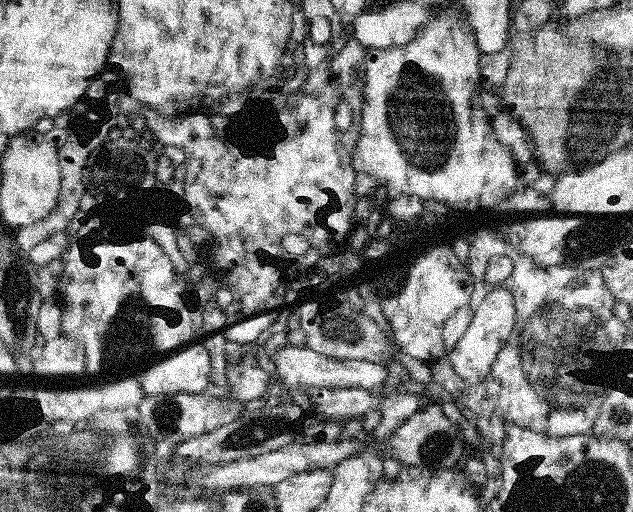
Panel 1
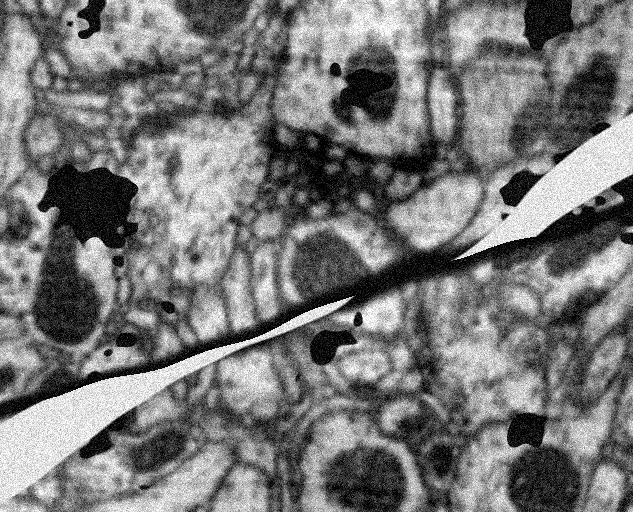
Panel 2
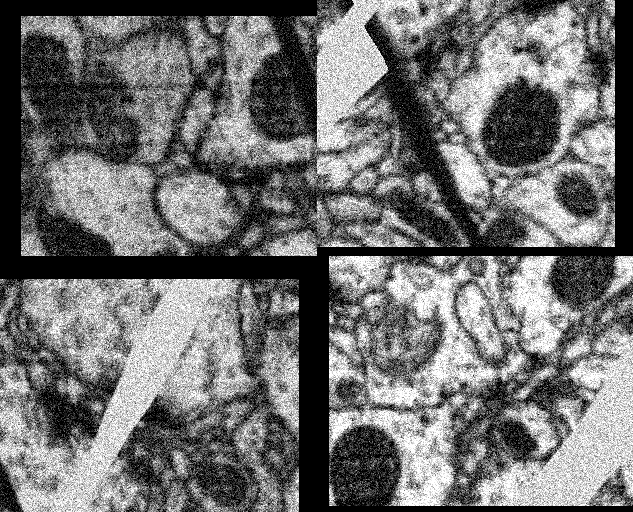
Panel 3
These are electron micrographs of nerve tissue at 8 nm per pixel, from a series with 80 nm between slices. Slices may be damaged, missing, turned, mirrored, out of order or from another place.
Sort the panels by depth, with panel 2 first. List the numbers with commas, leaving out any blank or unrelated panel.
2, 3, 1

